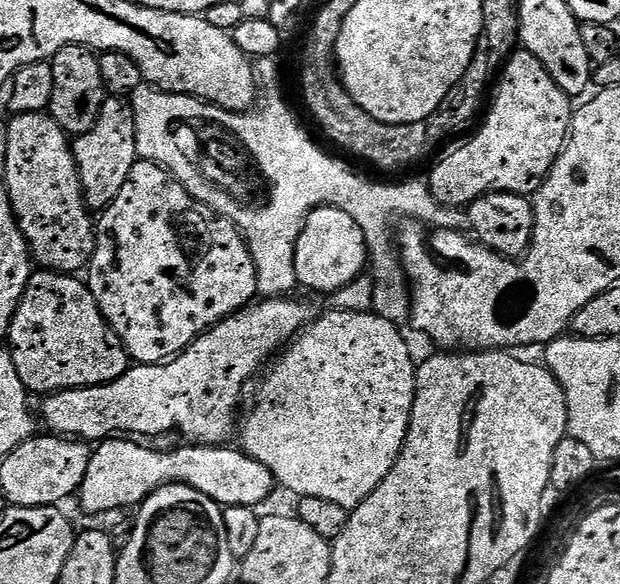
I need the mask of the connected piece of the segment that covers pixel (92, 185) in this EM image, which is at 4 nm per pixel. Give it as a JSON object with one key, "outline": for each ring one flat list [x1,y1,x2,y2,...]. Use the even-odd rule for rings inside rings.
{"outline":[[124,98,105,99,94,126,86,134,71,141,72,156,80,171,80,187,84,189,84,203,92,210,103,210,118,198,118,190,126,186,126,178,136,165,136,131,134,110]]}

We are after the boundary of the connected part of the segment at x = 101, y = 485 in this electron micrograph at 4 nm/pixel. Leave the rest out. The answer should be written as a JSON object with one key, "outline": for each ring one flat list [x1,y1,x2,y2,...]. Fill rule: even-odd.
{"outline":[[109,438,95,445,90,466,86,468,86,478,78,493,78,501,90,515,116,512,131,504,139,506,163,484,185,484,206,494,211,500,217,500,224,508,256,508,278,484,272,469,239,447,184,446,188,448,155,452,135,442,140,443,132,438]]}

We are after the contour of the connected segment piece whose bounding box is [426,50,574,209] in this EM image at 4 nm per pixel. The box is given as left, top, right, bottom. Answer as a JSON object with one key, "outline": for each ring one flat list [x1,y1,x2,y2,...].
{"outline":[[517,50,508,57,503,68,504,77,500,80,496,101,493,102,480,133,469,144,454,149,441,164,434,165,432,177,427,177,426,183,432,189,434,198,438,198,440,204,446,204,449,208,463,209,487,192,535,193,559,158,560,151,568,143,574,104,556,85,554,78,550,78,542,62,538,62,538,58,534,58,526,51]]}

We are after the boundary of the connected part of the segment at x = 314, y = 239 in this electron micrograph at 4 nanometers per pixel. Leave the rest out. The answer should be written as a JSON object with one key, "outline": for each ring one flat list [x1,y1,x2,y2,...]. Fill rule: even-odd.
{"outline":[[321,206,315,208,304,220,304,229,296,243,294,254,294,266,296,267,296,282,301,289,309,288,312,292,336,292,347,284,352,284,360,276,364,263,369,263,368,244,364,240,364,231,346,214,337,208]]}

